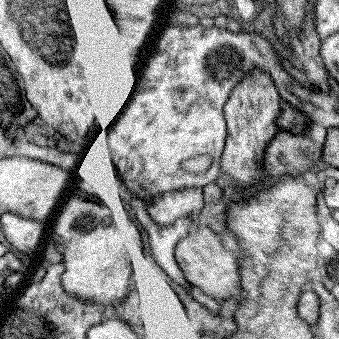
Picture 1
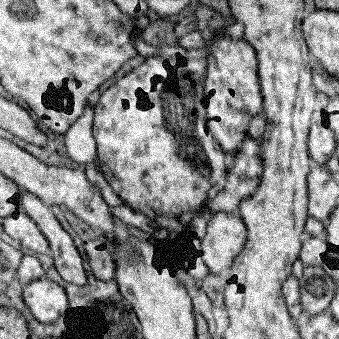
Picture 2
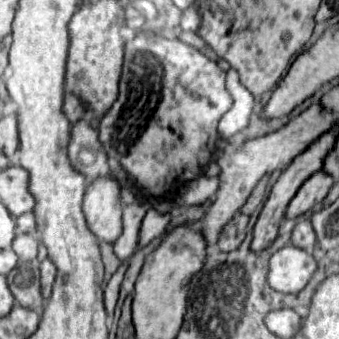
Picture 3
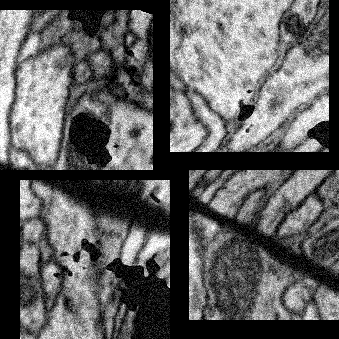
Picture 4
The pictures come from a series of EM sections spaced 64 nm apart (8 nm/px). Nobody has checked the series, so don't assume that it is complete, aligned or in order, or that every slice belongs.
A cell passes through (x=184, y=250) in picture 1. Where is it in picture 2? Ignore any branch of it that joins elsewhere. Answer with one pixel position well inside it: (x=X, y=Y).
(x=226, y=236)

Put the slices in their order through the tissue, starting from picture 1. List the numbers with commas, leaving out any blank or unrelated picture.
1, 2, 3, 4

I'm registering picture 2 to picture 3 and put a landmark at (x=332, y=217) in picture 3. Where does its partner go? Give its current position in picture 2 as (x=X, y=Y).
(x=0, y=253)

